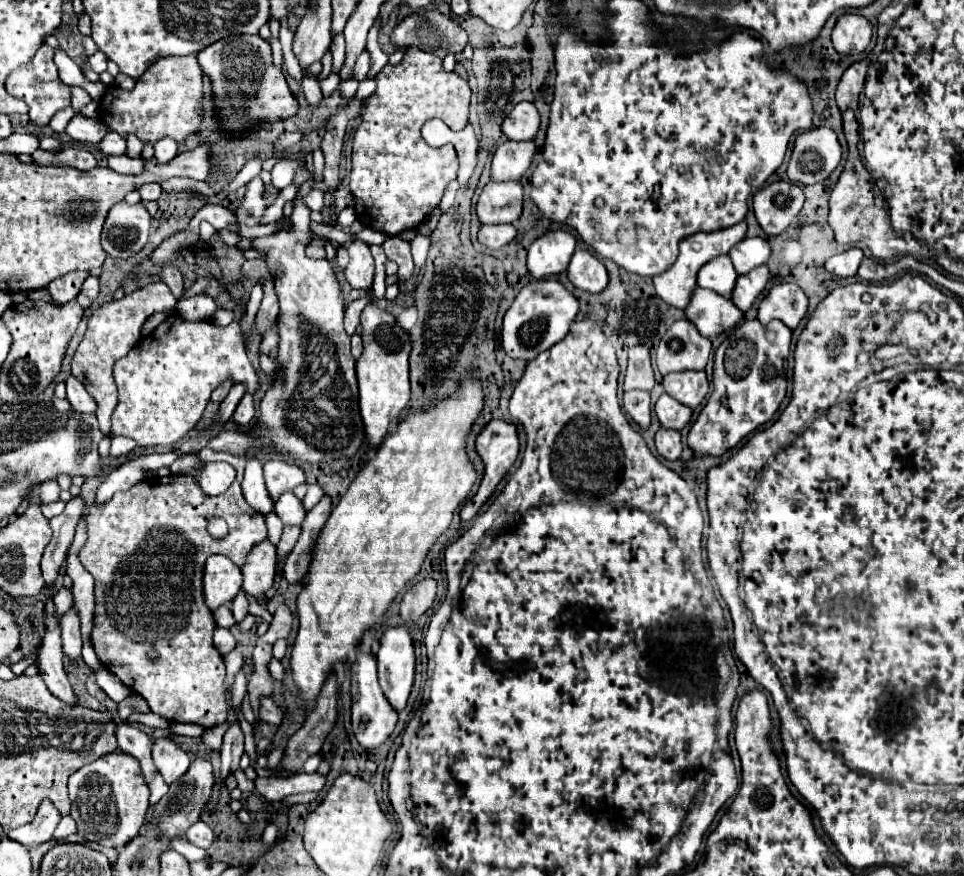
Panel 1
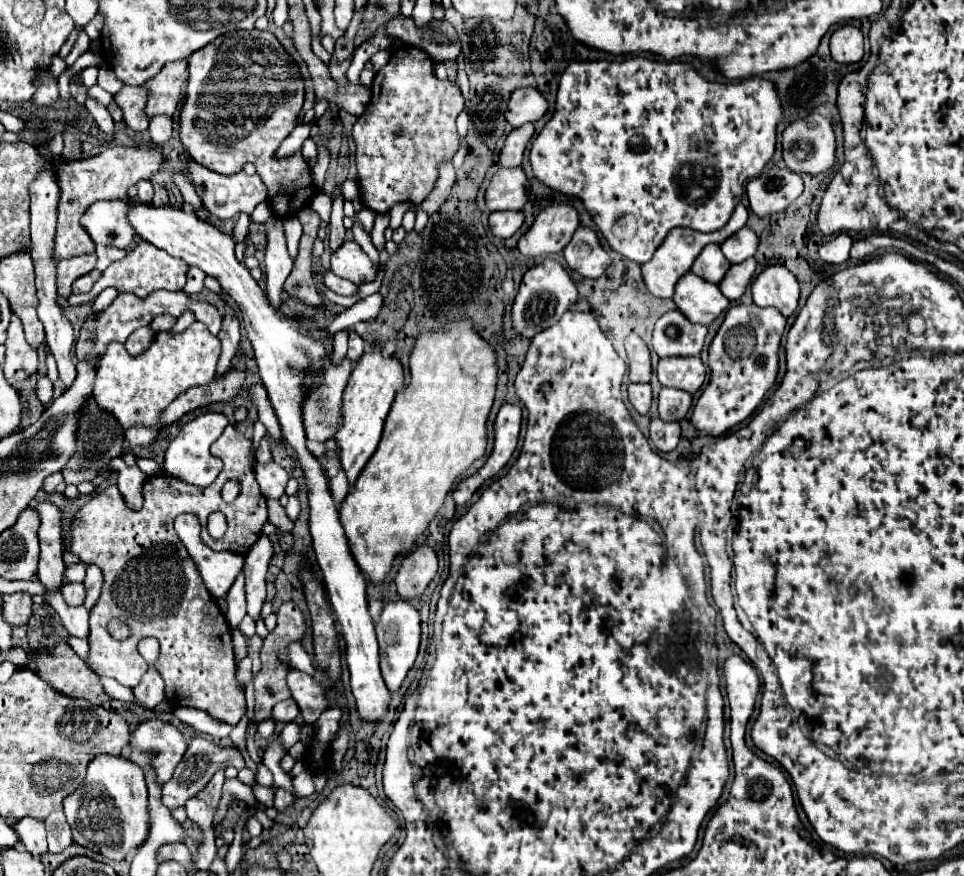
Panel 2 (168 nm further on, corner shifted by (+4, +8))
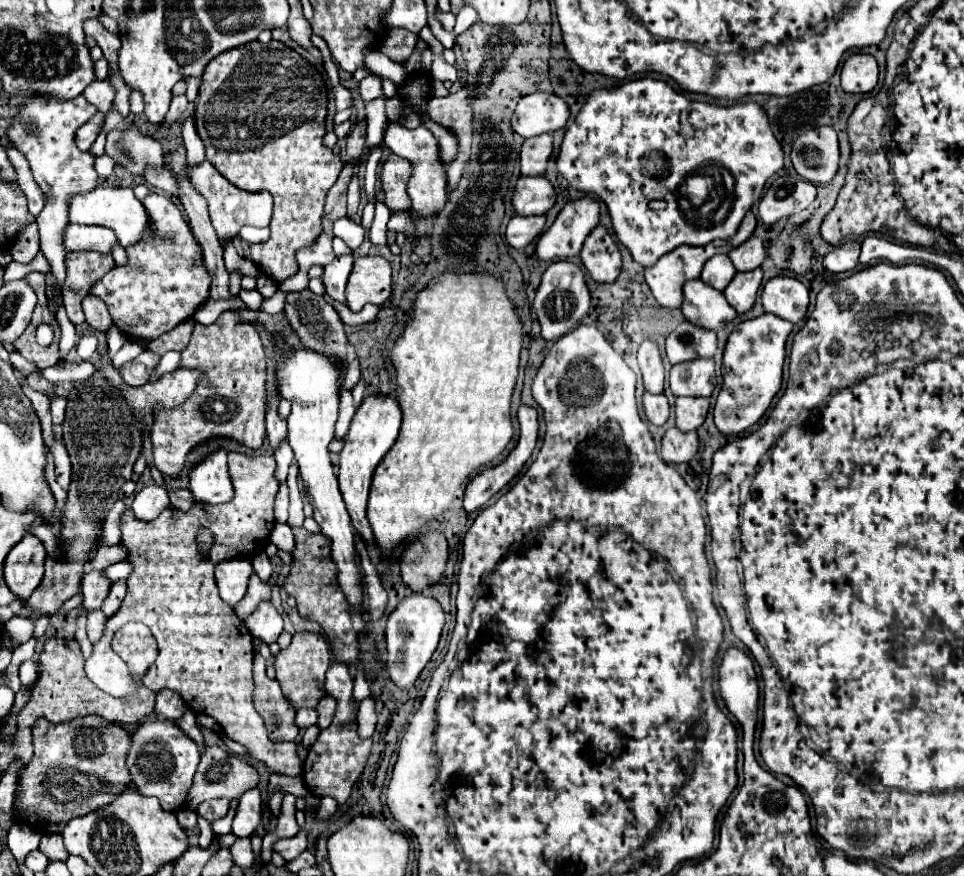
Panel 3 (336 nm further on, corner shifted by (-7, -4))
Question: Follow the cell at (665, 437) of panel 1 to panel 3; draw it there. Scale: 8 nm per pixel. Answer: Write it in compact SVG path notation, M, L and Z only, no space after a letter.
M670 428L662 438L662 458L670 464L688 462L698 452L698 436L696 432L680 432L678 428Z

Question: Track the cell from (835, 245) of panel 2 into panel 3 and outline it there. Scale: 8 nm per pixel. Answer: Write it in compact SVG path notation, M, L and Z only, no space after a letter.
M848 240L844 244L838 244L824 258L824 268L830 272L850 272L858 266L858 256L860 256L860 244L854 240Z

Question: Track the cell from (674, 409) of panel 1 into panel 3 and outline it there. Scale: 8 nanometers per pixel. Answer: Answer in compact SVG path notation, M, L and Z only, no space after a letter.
M676 398L676 428L696 430L708 414L708 398Z

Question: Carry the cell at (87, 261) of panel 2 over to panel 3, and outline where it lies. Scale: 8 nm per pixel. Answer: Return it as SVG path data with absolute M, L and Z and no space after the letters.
M68 252L68 278L64 282L64 308L72 324L82 324L82 298L90 286L114 268L110 254L96 252Z

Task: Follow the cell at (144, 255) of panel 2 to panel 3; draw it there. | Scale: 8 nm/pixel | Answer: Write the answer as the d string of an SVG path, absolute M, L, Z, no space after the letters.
M150 192L142 204L148 214L152 214L152 222L156 222L164 234L172 234L176 242L164 242L160 234L152 234L148 242L126 248L128 264L122 268L114 266L102 280L92 284L90 294L106 302L112 320L120 322L120 328L128 338L154 340L172 330L172 326L190 318L196 308L208 300L210 276L204 268L200 246L174 202L162 194Z

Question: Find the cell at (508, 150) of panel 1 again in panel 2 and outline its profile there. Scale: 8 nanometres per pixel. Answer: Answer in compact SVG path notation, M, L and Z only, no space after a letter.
M525 124L525 126L515 128L515 130L507 136L507 140L505 140L505 146L503 146L501 156L499 156L499 166L503 166L503 168L521 166L525 148L527 148L533 132L535 132L533 124Z

